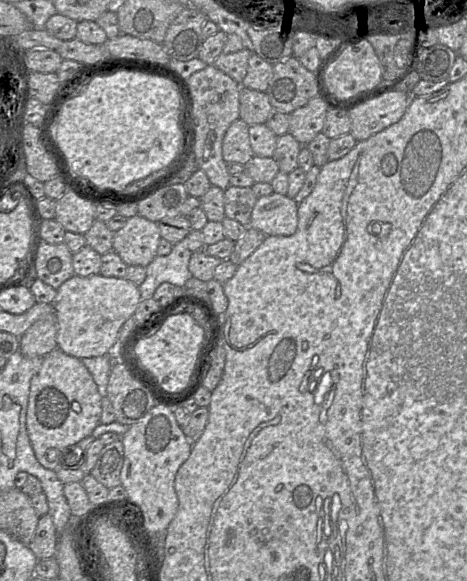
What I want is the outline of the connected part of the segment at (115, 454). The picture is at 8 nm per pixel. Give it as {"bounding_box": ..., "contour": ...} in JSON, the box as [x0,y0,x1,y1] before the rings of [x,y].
{"bounding_box":[90,440,124,489],"contour":[[[121,440],[105,445],[90,474],[108,489],[121,485],[120,473],[123,458],[124,450]]]}

